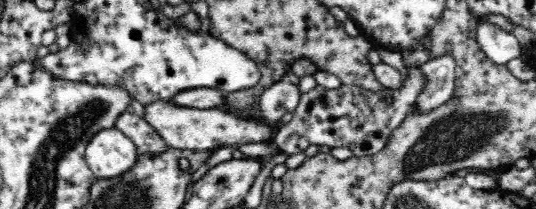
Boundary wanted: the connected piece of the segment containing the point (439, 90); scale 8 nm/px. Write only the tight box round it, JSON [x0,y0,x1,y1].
[410,52,456,113]

